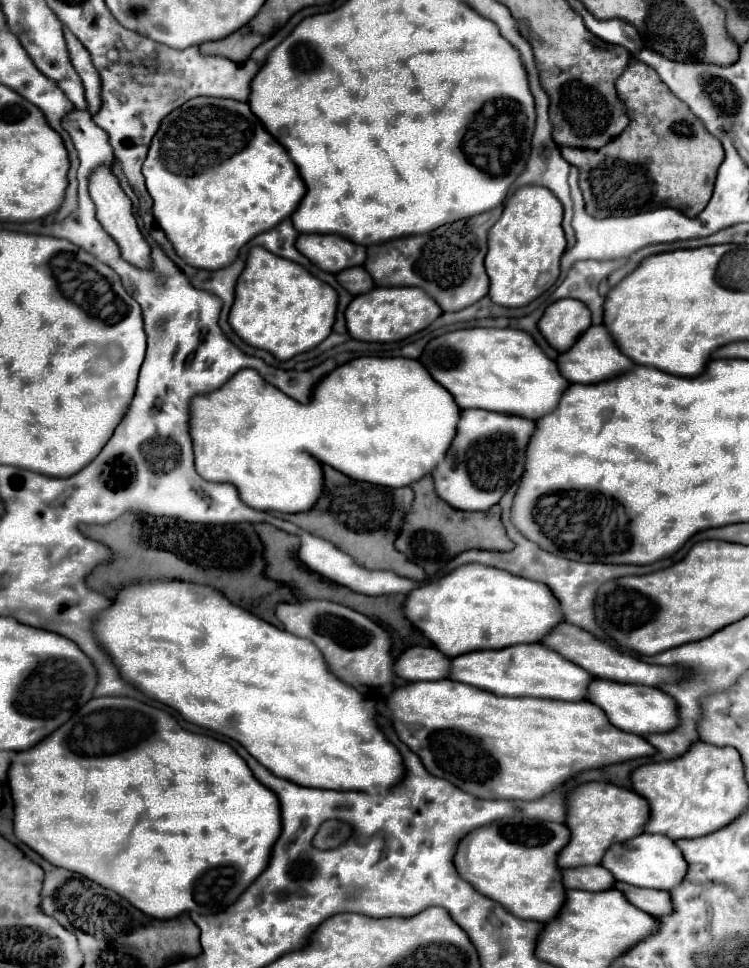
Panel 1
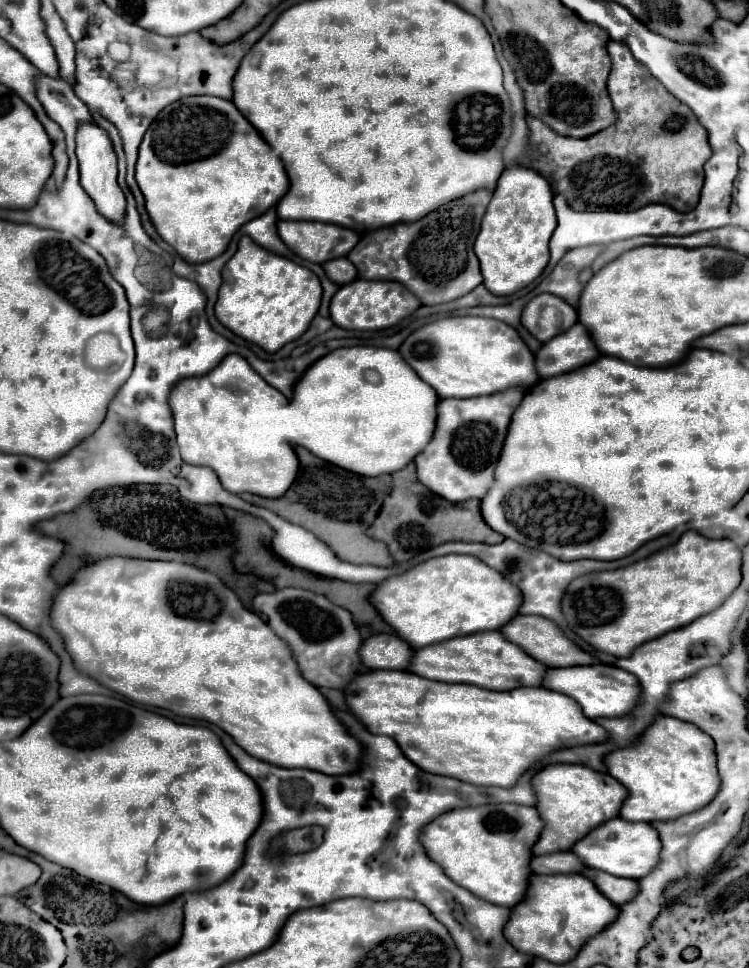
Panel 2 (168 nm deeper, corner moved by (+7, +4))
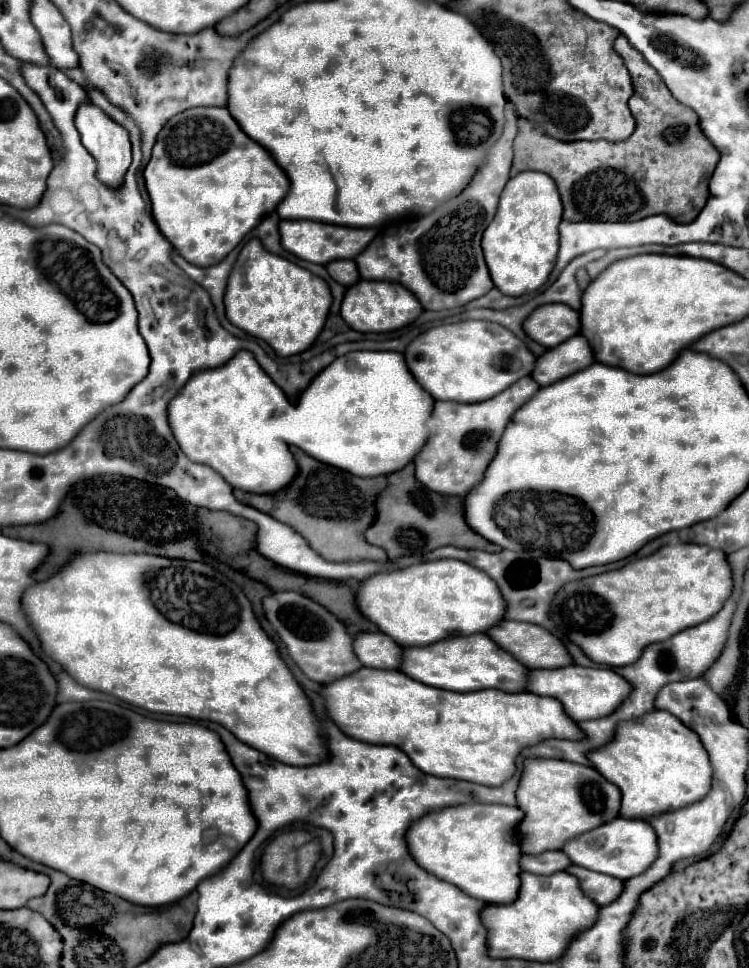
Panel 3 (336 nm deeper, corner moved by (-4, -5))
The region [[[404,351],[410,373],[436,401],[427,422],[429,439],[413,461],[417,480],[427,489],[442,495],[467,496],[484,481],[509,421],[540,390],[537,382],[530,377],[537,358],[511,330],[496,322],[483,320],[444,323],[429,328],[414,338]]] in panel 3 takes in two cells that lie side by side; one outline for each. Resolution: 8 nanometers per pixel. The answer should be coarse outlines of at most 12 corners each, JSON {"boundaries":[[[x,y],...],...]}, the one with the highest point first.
{"boundaries":[[[496,322],[444,323],[404,350],[435,401],[489,401],[536,356]],[[521,378],[489,401],[436,401],[417,480],[448,496],[484,481],[513,416]]]}

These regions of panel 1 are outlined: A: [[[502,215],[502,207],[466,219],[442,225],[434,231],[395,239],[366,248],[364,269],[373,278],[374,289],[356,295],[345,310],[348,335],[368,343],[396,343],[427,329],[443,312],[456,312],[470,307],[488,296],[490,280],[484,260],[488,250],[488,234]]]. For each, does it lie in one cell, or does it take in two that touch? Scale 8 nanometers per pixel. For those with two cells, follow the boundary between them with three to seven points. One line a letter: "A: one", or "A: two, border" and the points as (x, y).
A: two, border (376, 286), (412, 286), (422, 288), (443, 311)

